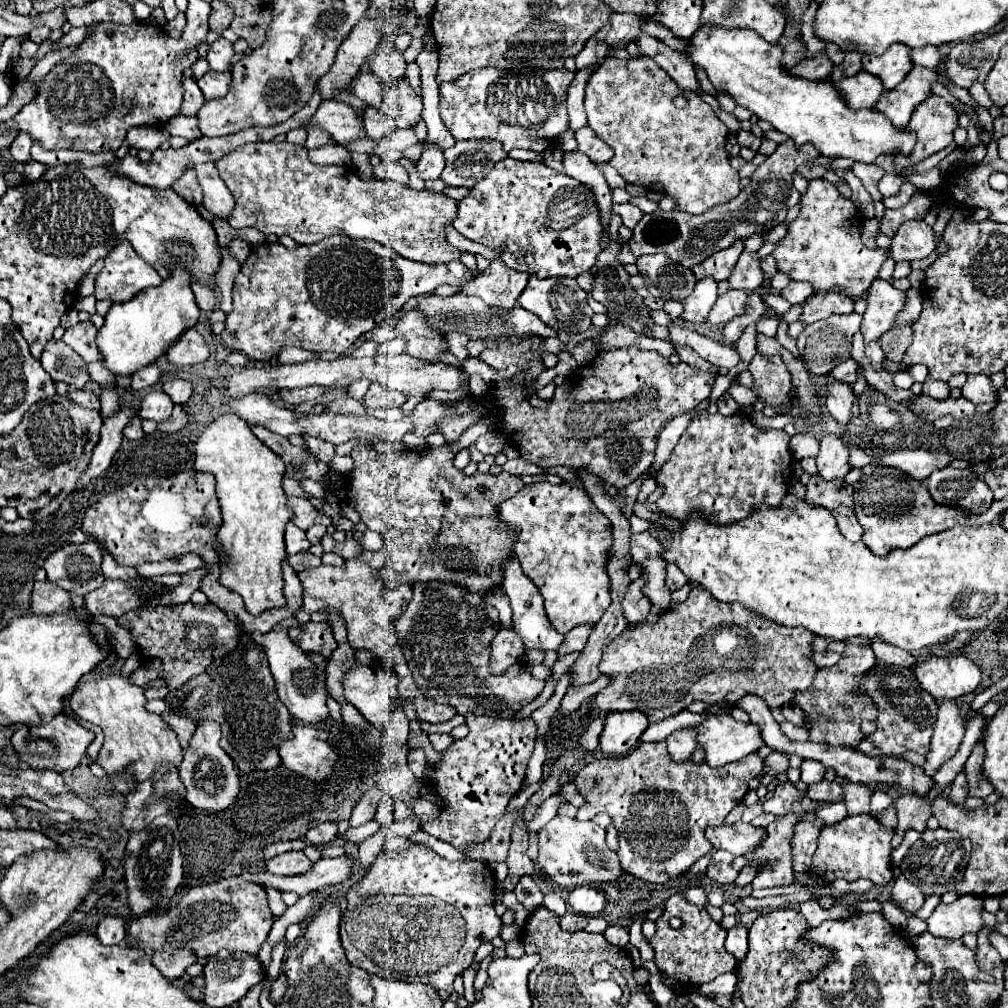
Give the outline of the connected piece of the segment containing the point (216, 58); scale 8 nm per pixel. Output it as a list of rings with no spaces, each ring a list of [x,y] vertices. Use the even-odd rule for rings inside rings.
[[[223,36],[211,44],[209,52],[207,52],[207,62],[211,70],[217,72],[229,72],[231,70],[231,58],[235,56],[233,44],[229,40],[225,40]]]

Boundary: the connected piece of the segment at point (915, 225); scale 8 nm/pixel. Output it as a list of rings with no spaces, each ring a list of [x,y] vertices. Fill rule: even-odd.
[[[909,220],[901,224],[891,244],[895,262],[923,260],[935,250],[935,232],[925,220]]]

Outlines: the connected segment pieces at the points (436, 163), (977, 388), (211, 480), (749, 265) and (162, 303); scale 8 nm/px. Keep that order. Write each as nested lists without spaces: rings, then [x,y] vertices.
[[[423,142],[423,156],[417,162],[419,176],[423,180],[433,180],[433,178],[439,178],[441,176],[443,168],[445,168],[443,148],[435,146],[433,142]]]
[[[969,374],[967,382],[963,386],[963,398],[967,398],[973,404],[985,404],[985,402],[997,402],[997,388],[993,388],[989,376],[985,374]]]
[[[187,470],[187,478],[133,478],[131,484],[117,486],[109,494],[105,494],[99,502],[85,511],[82,519],[82,530],[91,534],[97,542],[101,542],[109,554],[125,566],[139,566],[143,562],[159,562],[165,558],[181,556],[181,554],[199,554],[203,560],[203,568],[207,574],[201,580],[201,592],[225,610],[227,614],[239,618],[243,622],[245,632],[269,632],[271,628],[277,626],[279,620],[291,618],[295,610],[301,608],[303,600],[303,588],[297,578],[297,572],[289,566],[287,558],[283,560],[283,580],[285,580],[285,598],[287,604],[283,608],[271,608],[261,614],[249,614],[243,598],[237,596],[233,590],[225,588],[219,582],[219,562],[221,562],[221,552],[223,548],[217,546],[217,528],[221,528],[221,506],[215,496],[215,476],[205,474],[199,470]]]
[[[743,252],[737,260],[737,266],[733,268],[733,274],[729,276],[731,288],[739,290],[757,290],[763,284],[763,270],[761,270],[761,258],[757,252]]]
[[[171,272],[171,278],[163,280],[161,286],[147,288],[137,298],[111,306],[95,342],[101,356],[105,356],[105,368],[115,378],[131,378],[137,370],[153,364],[169,350],[173,342],[179,340],[183,332],[197,324],[201,310],[189,288],[189,282],[191,280],[185,276],[185,272]]]

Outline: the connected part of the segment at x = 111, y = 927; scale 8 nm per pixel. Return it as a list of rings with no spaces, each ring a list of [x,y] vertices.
[[[107,916],[97,926],[97,938],[101,944],[121,944],[125,940],[125,920]]]

